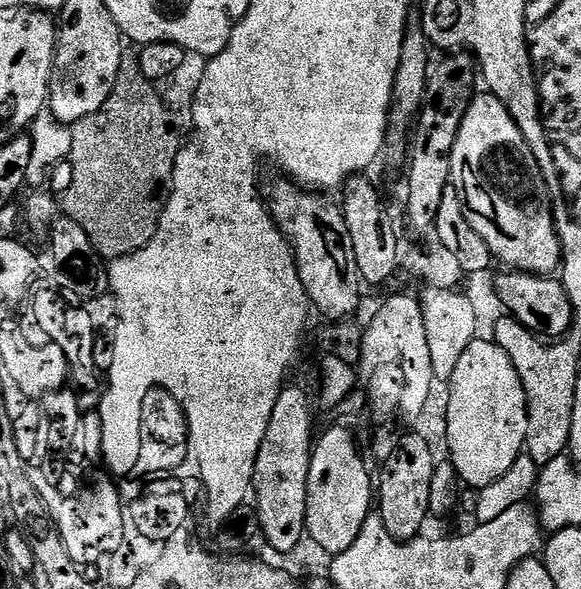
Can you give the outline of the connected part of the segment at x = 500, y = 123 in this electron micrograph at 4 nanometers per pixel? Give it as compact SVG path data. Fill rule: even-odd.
M476 93L465 112L465 120L461 120L457 144L453 144L450 185L455 187L463 202L465 220L469 220L473 232L477 232L481 240L485 240L496 263L504 262L507 265L504 267L515 272L551 276L561 266L559 239L555 232L557 218L553 213L552 203L547 203L547 194L539 187L535 174L537 175L537 167L531 150L505 104L501 104L501 100L497 100L493 93Z

